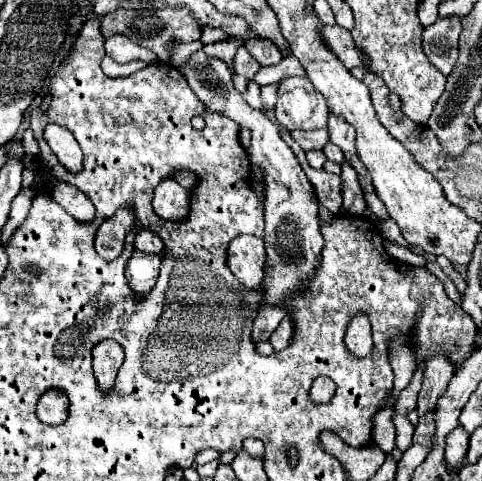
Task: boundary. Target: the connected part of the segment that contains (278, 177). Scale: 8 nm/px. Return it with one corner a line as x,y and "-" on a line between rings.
202,50
194,52
188,64
182,70
184,78
188,80
192,92
206,104
208,110
212,112
222,112
224,116
232,118
240,126
252,130
252,144
248,148
250,160
264,168
266,172
266,236
264,236
264,246
266,246
266,262
270,266
266,274
266,300
262,302
262,308
254,320
254,330
252,330
252,340
266,342
270,334
276,330
280,320
286,316
284,308
284,294
296,292
302,288
302,282
312,278
316,262
320,258
322,250
322,234
320,234
320,220
318,220
318,202
312,196
312,184
308,178
304,178
304,172
290,150
290,146
282,140
278,126
266,118
262,110
254,110
248,106
242,98
242,94
232,86
230,80
230,70
224,62
218,58
206,56

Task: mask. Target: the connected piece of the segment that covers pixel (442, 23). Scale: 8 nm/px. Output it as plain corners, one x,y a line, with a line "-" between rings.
438,18
434,24
424,28
422,42
428,60
442,72
450,74
458,58
458,36
460,36
460,18

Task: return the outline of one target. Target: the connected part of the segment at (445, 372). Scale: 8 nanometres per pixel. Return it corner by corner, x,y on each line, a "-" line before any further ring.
432,358
432,362
424,366
424,382
422,382
422,390
418,394
418,406
416,406
418,416
424,416
436,410
436,402
448,388
452,374
454,374
452,366
448,366
448,362
444,362
442,358

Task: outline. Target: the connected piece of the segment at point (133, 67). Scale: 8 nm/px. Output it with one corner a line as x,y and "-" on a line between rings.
108,56
102,60
102,70
104,70
104,74
106,74
106,76
112,76
112,78
114,78
114,76
132,74
132,72
141,70
147,65
144,60
132,60
132,62
128,62
128,64
118,64
118,62
114,62
114,60
108,58

